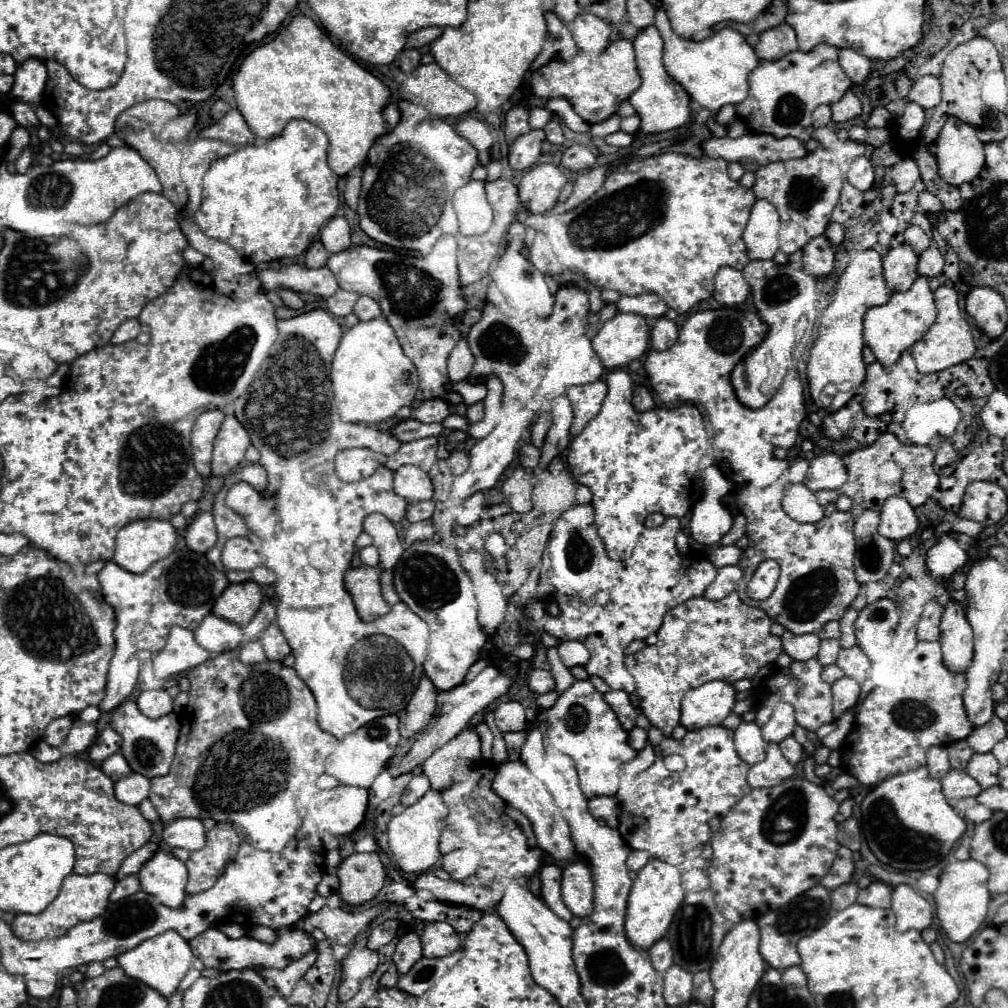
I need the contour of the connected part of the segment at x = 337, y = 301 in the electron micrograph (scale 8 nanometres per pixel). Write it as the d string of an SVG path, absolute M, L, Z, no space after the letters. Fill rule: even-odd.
M339 289L335 295L331 295L331 297L327 299L327 309L329 309L329 313L333 313L335 317L345 317L347 313L351 313L353 303L355 303L357 299L359 299L357 293Z

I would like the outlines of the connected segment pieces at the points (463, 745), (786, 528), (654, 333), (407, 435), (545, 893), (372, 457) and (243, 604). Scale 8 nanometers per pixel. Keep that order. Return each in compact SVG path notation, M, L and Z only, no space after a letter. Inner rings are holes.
M465 729L423 761L423 773L429 777L431 789L445 791L451 787L451 777L459 763L479 765L481 761L479 735L475 729Z
M771 489L765 493L739 493L735 497L737 509L745 515L745 535L749 547L743 551L739 567L743 569L743 579L737 585L739 599L751 607L763 609L771 621L779 623L791 633L819 633L825 623L841 619L845 609L853 603L859 593L859 583L853 575L853 515L835 511L817 523L797 523L781 507L783 491ZM763 559L775 559L781 567L779 583L773 595L765 601L753 601L747 597L745 587L753 571Z
M659 317L651 329L651 347L663 351L677 341L677 325L665 317Z
M403 419L395 427L391 427L391 435L401 443L415 441L421 437L431 437L431 435L439 437L441 431L443 431L441 423L421 423L417 419Z
M543 863L539 879L541 879L541 897L549 905L549 909L563 921L571 921L573 915L561 901L561 867L557 867L555 863Z
M343 449L335 457L335 471L343 481L361 481L385 465L385 459L387 455L371 449Z
M255 581L229 583L223 595L215 601L213 613L243 627L259 611L263 598L261 587Z

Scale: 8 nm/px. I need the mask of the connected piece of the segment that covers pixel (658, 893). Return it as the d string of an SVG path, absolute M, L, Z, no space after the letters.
M651 859L633 881L631 893L629 893L629 907L627 907L627 919L625 919L625 933L629 935L629 941L635 947L649 949L657 939L665 937L669 923L673 921L673 915L677 907L681 905L685 891L681 885L681 873L675 865L665 863L661 859Z

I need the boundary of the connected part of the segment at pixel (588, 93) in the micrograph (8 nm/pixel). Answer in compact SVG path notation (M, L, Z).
M611 41L609 47L603 51L597 51L595 55L579 53L571 61L551 59L547 65L527 71L523 79L523 87L529 95L543 97L543 99L555 99L563 97L567 99L575 113L585 119L589 125L601 123L613 113L617 113L619 105L629 99L629 95L641 85L637 65L635 65L635 53L631 41Z

